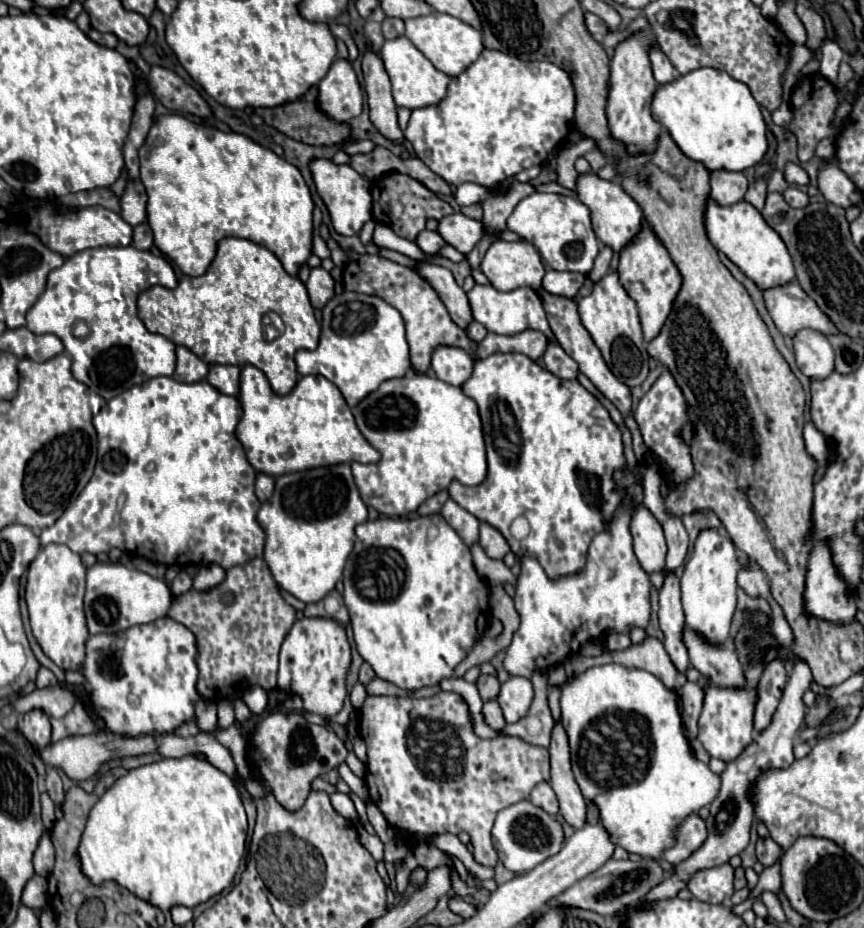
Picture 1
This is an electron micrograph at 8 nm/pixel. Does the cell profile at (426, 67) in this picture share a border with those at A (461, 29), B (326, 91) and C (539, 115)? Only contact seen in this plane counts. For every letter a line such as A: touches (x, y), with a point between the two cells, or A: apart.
A: touches (426, 57)
B: apart
C: touches (435, 103)

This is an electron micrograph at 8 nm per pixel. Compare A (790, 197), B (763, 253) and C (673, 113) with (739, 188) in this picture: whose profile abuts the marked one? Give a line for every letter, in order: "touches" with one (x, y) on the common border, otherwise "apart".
A: apart
B: touches (722, 204)
C: touches (726, 169)

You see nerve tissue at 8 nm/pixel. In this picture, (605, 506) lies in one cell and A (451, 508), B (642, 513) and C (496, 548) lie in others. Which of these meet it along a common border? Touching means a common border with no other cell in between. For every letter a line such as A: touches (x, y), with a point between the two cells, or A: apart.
A: touches (464, 508)
B: apart
C: touches (498, 531)

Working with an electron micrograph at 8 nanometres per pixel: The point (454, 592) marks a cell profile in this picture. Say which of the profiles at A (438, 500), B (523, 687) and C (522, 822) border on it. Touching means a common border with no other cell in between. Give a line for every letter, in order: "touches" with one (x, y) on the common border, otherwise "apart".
A: touches (427, 515)
B: apart
C: apart

